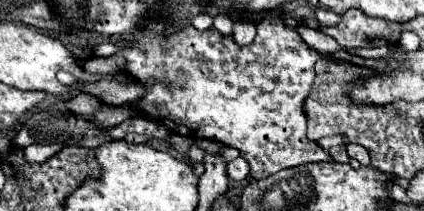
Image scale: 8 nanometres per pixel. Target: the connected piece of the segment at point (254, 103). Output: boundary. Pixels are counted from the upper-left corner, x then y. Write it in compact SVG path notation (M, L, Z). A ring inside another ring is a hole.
M264 16L262 22L258 24L258 34L256 34L254 42L252 42L250 46L244 46L244 48L238 46L232 38L222 36L216 28L210 28L210 30L206 30L206 32L198 32L198 30L196 30L192 24L188 24L188 22L166 24L166 22L150 20L150 22L144 22L144 24L142 24L142 30L140 30L140 32L130 34L130 36L122 36L122 38L130 40L132 46L130 46L128 50L118 52L118 54L126 58L126 70L128 70L136 80L140 80L140 82L148 88L148 94L146 94L140 102L136 102L136 104L120 106L120 110L100 110L100 112L96 112L96 114L92 116L92 120L94 120L96 124L100 124L100 126L116 126L116 124L124 122L124 120L130 116L130 108L132 108L132 110L142 110L148 118L158 118L162 124L166 124L166 126L168 126L170 130L174 130L176 134L184 134L184 136L192 136L192 138L194 138L194 136L196 136L196 138L210 138L210 140L218 140L218 142L222 142L222 144L226 144L226 146L238 148L240 154L242 154L242 158L248 160L250 172L252 172L254 178L266 178L266 176L276 174L276 172L280 172L280 170L284 170L284 168L290 168L290 166L300 166L300 164L308 164L308 162L330 162L330 160L332 160L332 156L330 156L324 148L320 148L316 142L308 140L308 136L306 136L306 122L308 122L308 120L306 120L306 116L304 116L304 96L308 96L308 92L312 90L314 64L316 64L316 60L320 58L320 54L318 54L316 50L312 50L312 48L302 40L302 36L300 36L294 28L284 26L284 22L282 22L278 16Z

